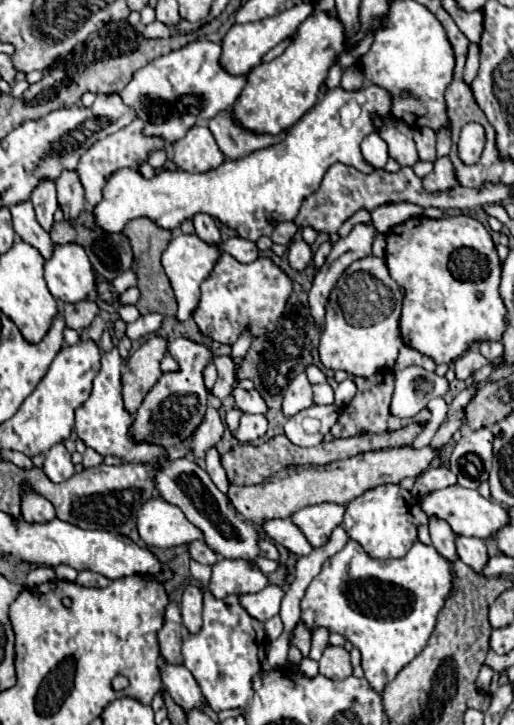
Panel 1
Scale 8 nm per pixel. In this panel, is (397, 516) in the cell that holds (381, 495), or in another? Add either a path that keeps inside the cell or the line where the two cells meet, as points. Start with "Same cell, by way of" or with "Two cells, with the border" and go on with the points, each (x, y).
Same cell, by way of (387, 507)

